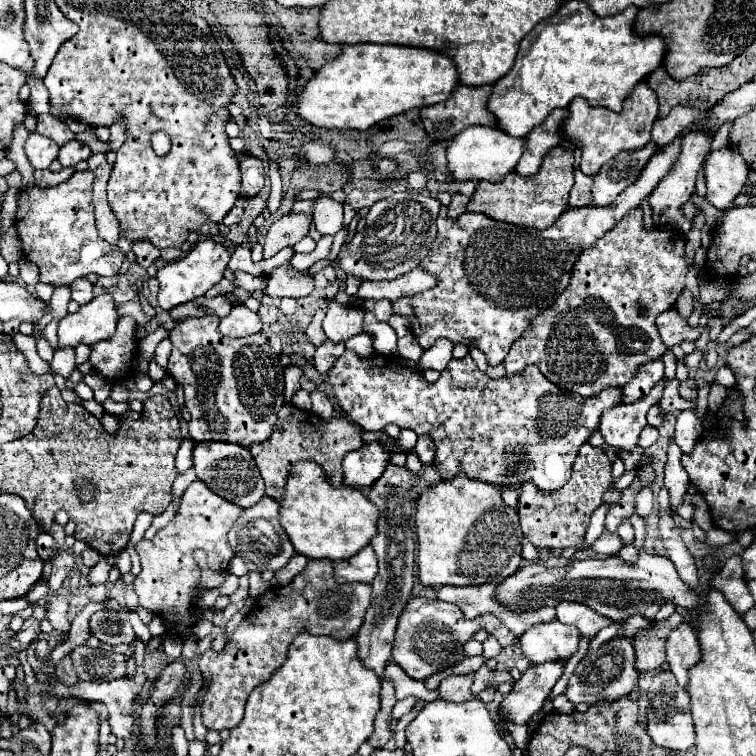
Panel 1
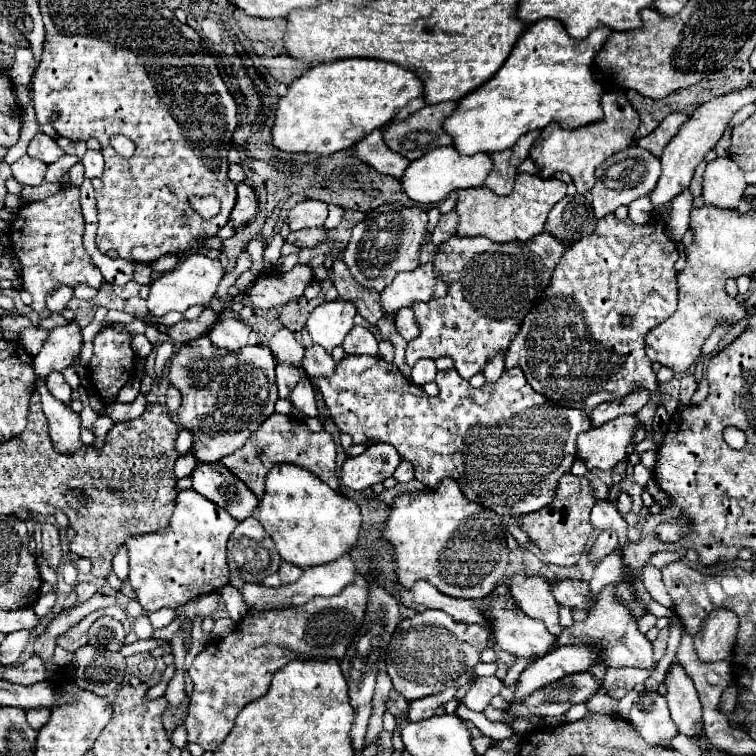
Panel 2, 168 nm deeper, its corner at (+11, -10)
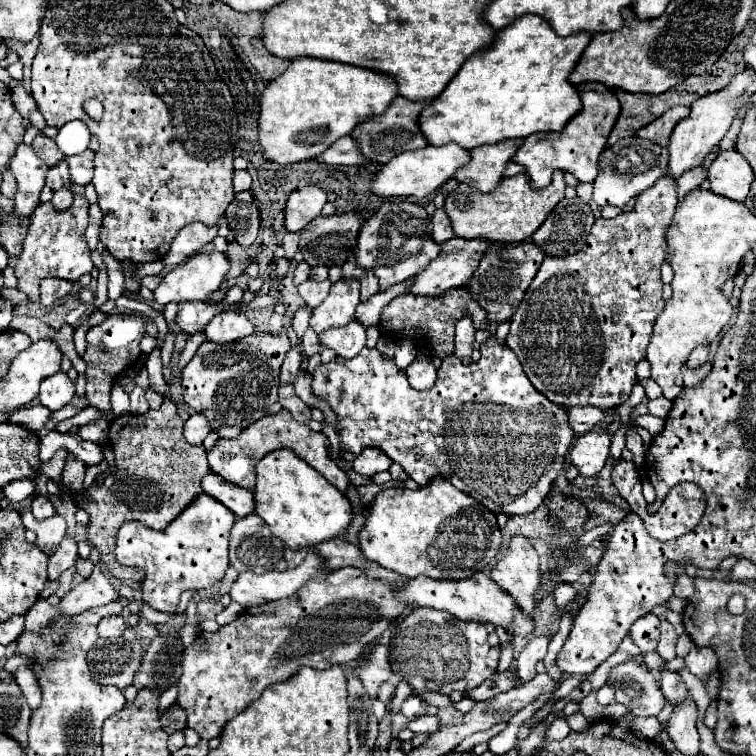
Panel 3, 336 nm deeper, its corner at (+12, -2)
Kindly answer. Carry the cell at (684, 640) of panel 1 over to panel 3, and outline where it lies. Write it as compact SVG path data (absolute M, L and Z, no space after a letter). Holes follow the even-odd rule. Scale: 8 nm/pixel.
M690 695L682 705L674 707L672 717L668 721L668 737L680 753L684 755L700 753L700 741L696 731L696 705Z

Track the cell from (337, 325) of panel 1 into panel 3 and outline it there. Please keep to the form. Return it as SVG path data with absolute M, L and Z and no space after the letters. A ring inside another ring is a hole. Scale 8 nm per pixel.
M340 279L332 285L330 295L312 311L310 327L320 335L330 327L342 327L354 319L356 305L360 303L360 283L356 279Z

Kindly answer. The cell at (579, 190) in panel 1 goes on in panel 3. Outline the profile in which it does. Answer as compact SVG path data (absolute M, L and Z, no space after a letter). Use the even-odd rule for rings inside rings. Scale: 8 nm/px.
M564 197L542 223L542 227L532 235L532 243L536 243L550 257L570 255L580 251L592 225L592 209L580 197Z

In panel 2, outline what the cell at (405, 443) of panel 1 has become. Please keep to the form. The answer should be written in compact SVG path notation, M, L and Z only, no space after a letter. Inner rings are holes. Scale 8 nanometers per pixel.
M375 443L357 457L347 457L341 467L341 483L353 491L369 489L375 483L383 483L395 473L401 463L401 455L389 443Z

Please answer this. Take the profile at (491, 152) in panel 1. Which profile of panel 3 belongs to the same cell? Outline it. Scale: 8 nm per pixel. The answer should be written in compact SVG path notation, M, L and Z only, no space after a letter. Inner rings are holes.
M448 143L442 147L424 147L424 149L416 149L416 151L406 151L404 155L396 155L394 159L390 159L386 165L380 167L378 175L372 181L370 191L378 197L416 197L416 199L424 199L430 193L434 193L436 189L440 189L448 179L452 179L452 175L456 173L458 167L466 165L470 161L468 151L460 149L460 145L456 143Z

